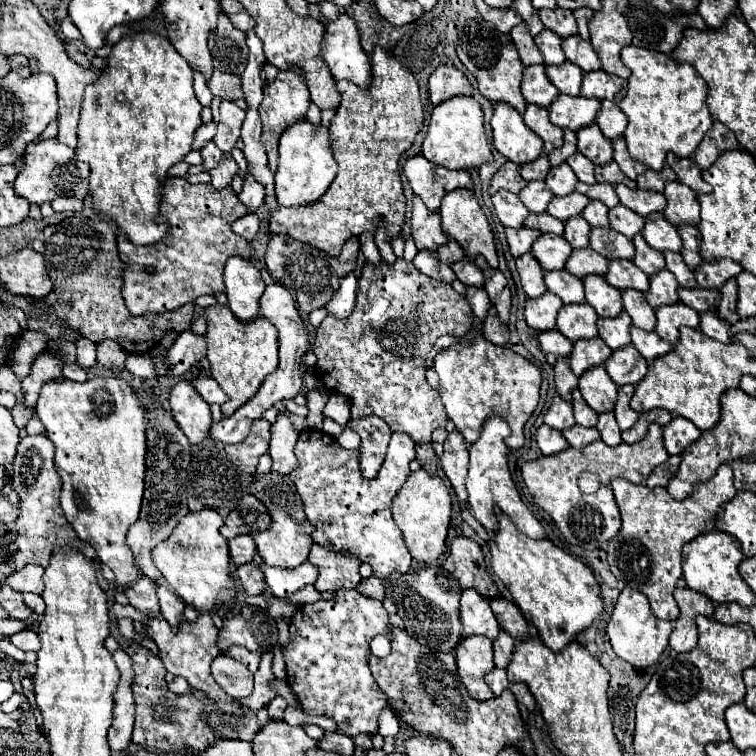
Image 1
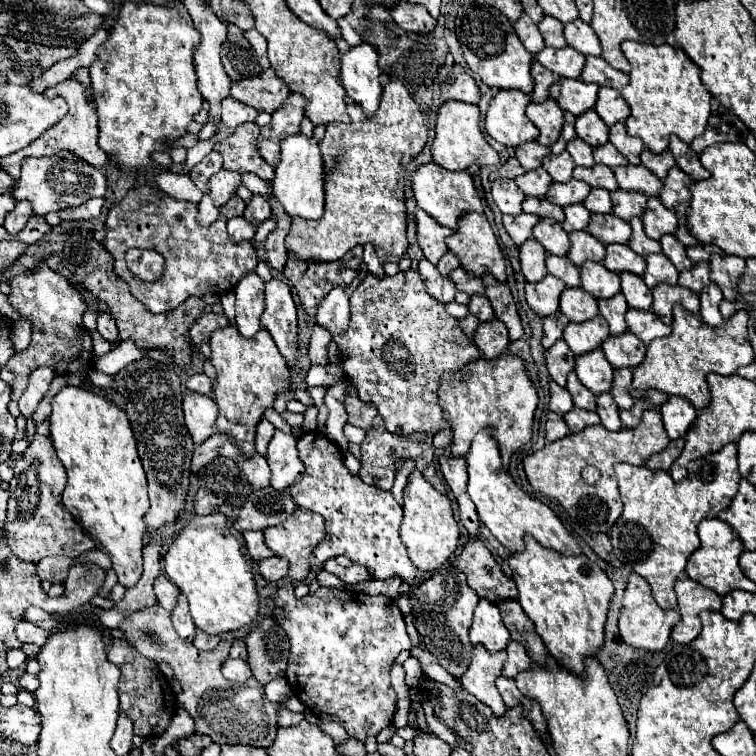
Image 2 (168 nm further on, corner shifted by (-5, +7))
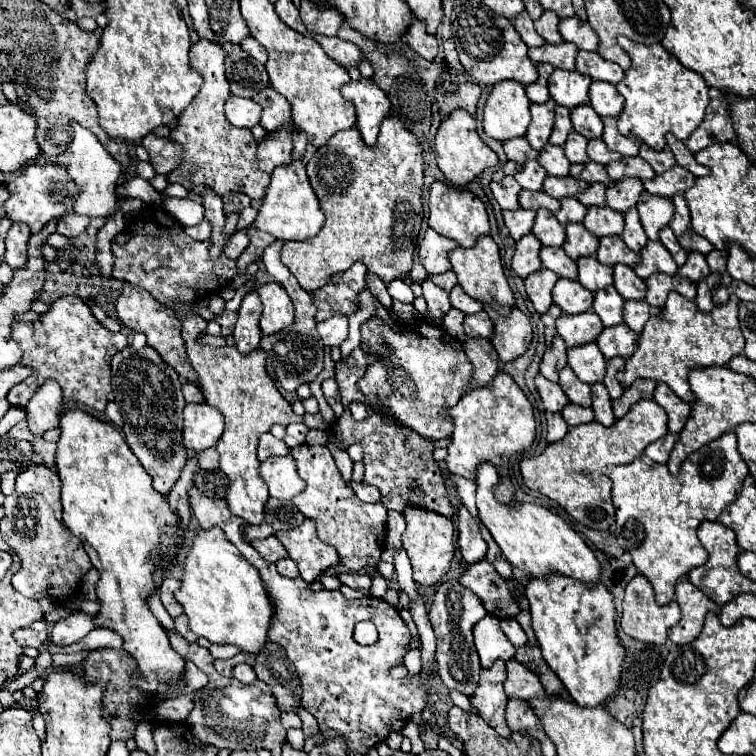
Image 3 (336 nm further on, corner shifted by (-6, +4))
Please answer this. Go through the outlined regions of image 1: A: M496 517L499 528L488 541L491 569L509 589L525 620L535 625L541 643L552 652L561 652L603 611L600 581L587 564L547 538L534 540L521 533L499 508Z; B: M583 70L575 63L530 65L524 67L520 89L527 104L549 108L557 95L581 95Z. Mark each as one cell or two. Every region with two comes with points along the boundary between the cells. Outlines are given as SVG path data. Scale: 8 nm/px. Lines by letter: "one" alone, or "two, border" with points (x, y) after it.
A: one
B: two, border (545, 65), (544, 74), (560, 93)

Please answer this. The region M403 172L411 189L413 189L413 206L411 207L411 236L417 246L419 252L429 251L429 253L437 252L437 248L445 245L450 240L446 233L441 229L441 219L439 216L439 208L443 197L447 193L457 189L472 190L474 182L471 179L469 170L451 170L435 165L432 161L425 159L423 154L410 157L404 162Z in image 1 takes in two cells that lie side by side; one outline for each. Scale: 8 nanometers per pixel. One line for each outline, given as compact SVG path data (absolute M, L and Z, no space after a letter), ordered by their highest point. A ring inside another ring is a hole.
M423 154L404 162L403 172L413 193L420 197L430 213L439 211L443 197L457 189L472 190L474 182L469 170L451 170L435 165Z
M413 197L411 207L411 236L419 252L437 252L437 248L445 245L450 240L441 229L441 219L439 213L430 213L424 207L420 197Z

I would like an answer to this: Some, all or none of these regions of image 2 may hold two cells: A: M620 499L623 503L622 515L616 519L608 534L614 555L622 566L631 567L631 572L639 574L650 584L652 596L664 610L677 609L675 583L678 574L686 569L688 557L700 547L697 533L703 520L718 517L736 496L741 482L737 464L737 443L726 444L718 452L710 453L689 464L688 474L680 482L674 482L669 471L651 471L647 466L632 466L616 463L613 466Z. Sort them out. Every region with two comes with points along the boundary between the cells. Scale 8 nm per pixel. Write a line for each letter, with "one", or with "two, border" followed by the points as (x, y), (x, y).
A: one

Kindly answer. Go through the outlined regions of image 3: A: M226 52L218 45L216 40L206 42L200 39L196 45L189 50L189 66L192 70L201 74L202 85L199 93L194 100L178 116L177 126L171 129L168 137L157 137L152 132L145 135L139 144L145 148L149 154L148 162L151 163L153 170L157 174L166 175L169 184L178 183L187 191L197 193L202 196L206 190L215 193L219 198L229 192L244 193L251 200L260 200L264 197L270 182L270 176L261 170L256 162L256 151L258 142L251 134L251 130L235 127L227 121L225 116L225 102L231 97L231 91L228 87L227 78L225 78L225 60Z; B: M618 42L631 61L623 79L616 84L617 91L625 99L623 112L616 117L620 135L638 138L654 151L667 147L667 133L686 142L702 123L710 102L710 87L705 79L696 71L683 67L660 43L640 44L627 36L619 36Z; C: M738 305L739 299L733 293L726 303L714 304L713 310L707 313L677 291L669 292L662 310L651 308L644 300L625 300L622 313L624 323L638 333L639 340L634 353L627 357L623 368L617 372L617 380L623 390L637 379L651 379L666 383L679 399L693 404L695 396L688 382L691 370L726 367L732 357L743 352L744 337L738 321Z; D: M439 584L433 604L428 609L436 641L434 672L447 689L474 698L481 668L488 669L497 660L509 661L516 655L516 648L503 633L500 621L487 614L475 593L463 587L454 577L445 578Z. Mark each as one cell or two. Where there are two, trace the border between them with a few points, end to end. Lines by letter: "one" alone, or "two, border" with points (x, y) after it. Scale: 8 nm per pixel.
A: two, border (168, 137), (181, 148), (181, 153), (179, 155), (179, 162), (166, 175)
B: one
C: two, border (660, 310), (645, 323), (639, 334)
D: two, border (487, 615), (472, 629), (473, 643), (482, 667)

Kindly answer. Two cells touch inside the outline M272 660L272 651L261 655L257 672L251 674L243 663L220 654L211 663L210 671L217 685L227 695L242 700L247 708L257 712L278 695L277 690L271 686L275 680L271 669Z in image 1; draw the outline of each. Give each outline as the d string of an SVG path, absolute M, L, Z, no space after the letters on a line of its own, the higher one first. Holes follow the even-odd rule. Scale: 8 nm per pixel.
M272 651L260 656L259 667L254 674L253 692L249 698L242 700L245 706L253 711L259 711L278 695L277 690L271 686L271 682L275 680L275 675L271 669L272 660Z
M220 654L210 665L210 671L217 685L234 699L249 698L254 687L254 674L228 655Z

